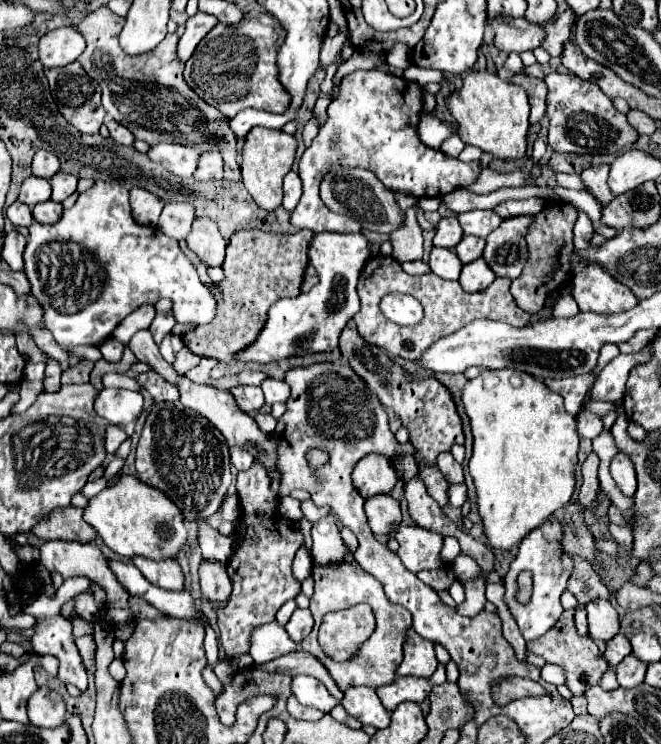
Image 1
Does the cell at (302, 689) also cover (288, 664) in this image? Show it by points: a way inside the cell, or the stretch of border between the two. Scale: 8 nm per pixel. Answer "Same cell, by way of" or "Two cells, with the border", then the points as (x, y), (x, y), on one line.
Two cells, with the border (292, 678), (300, 674), (315, 677), (315, 679), (318, 679), (327, 688), (327, 691), (339, 703)

